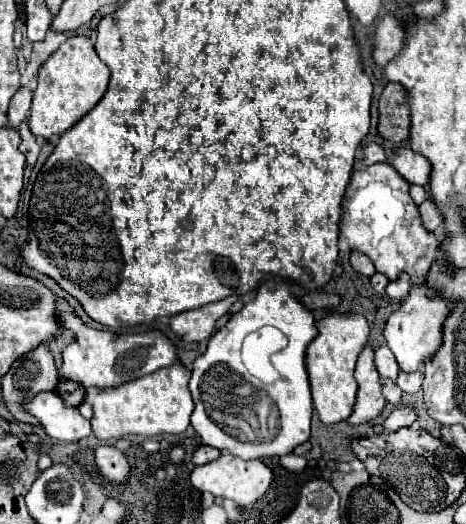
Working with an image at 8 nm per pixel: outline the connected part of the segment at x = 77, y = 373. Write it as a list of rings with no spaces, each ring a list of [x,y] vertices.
[[[58,313],[60,323],[66,329],[72,329],[78,337],[74,343],[70,343],[62,353],[62,369],[58,371],[60,377],[68,377],[82,387],[116,387],[126,381],[138,379],[142,375],[150,375],[156,369],[170,367],[178,363],[178,349],[176,345],[160,331],[150,329],[144,333],[112,333],[102,329],[88,327],[78,315],[74,313]]]

